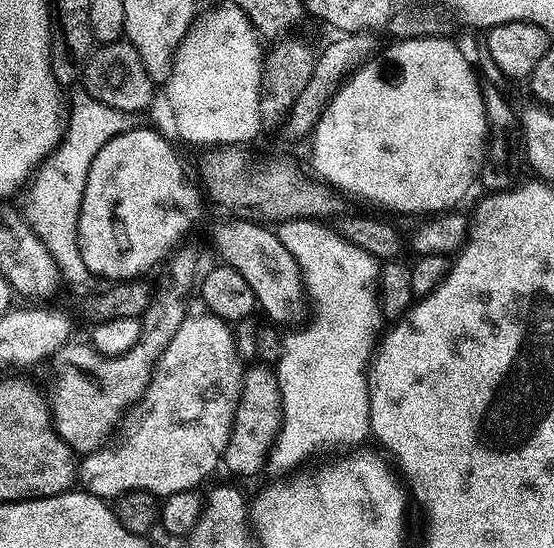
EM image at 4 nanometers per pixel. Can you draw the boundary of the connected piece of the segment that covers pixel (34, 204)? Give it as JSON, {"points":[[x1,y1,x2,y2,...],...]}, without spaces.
{"points":[[76,90,66,99,66,126,60,144,36,168,30,182,23,188,24,200,18,203,32,231,35,227,78,227,86,177,90,165,94,165,94,157,98,157,98,149,123,131,133,130,138,123,135,114,102,105,102,101,90,97,88,91]]}

